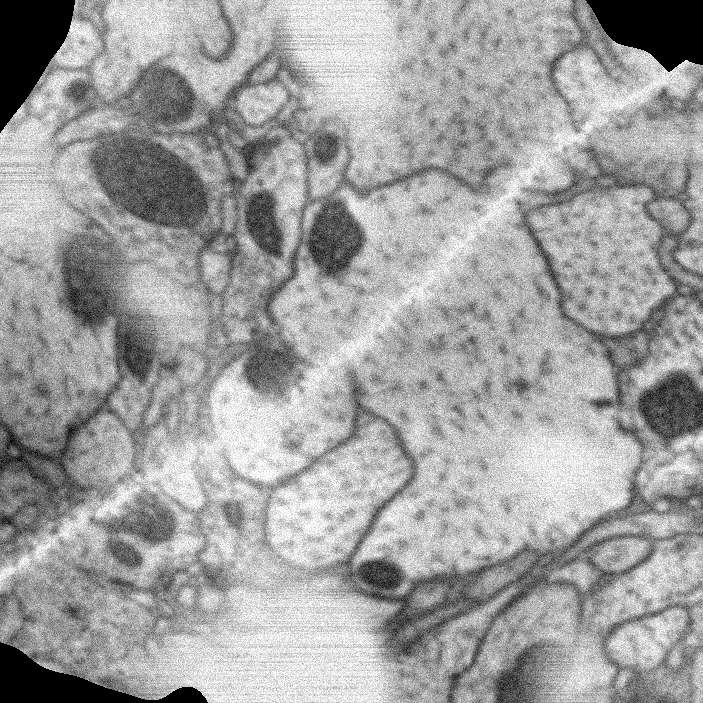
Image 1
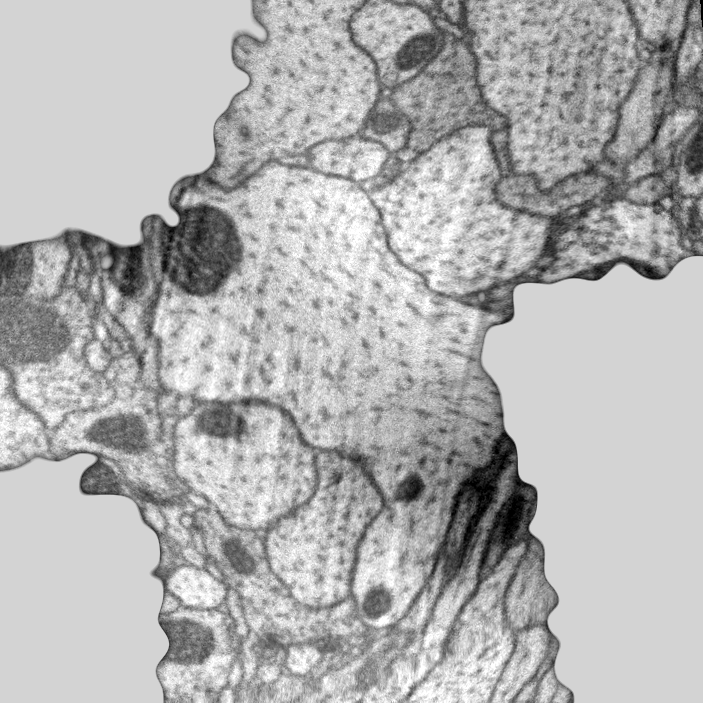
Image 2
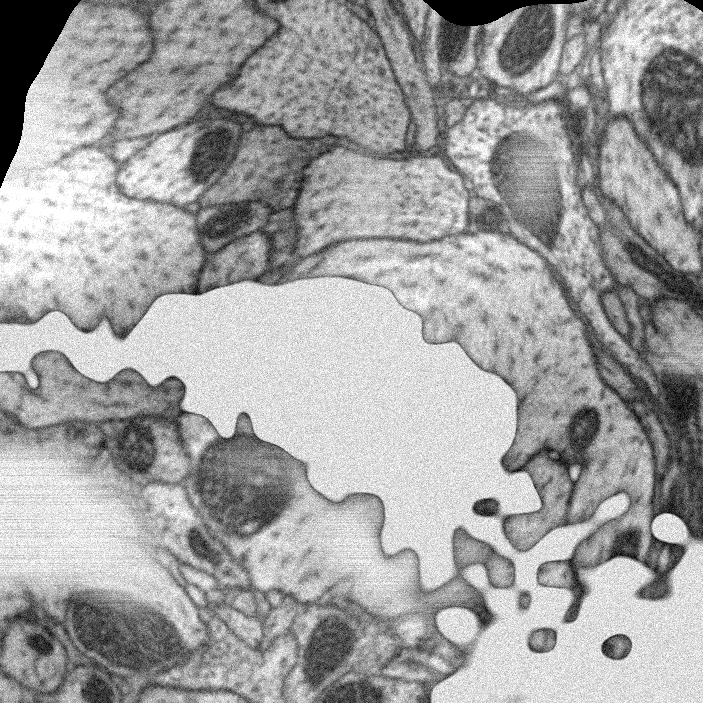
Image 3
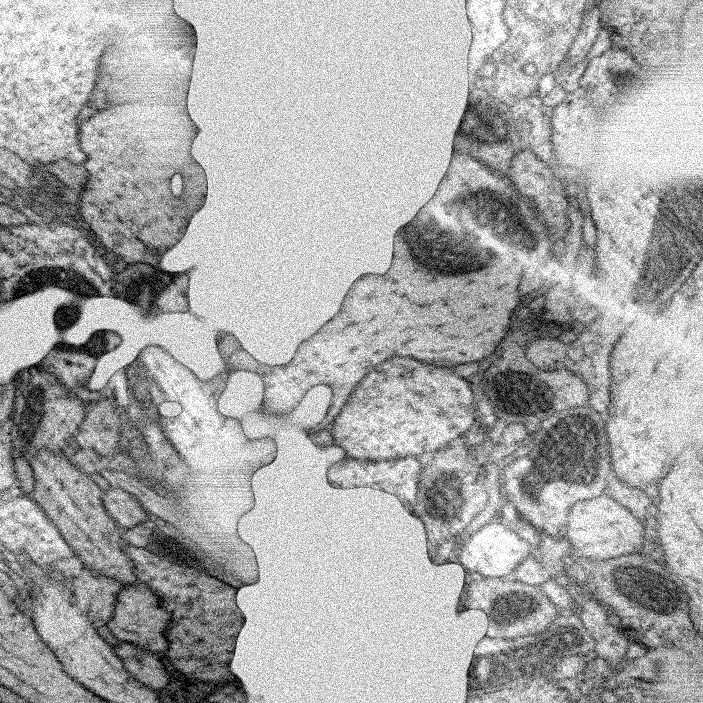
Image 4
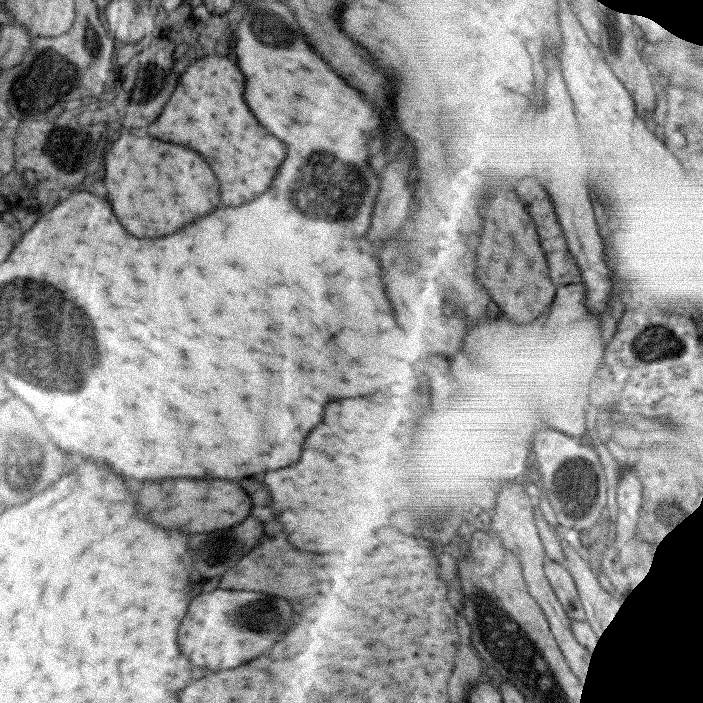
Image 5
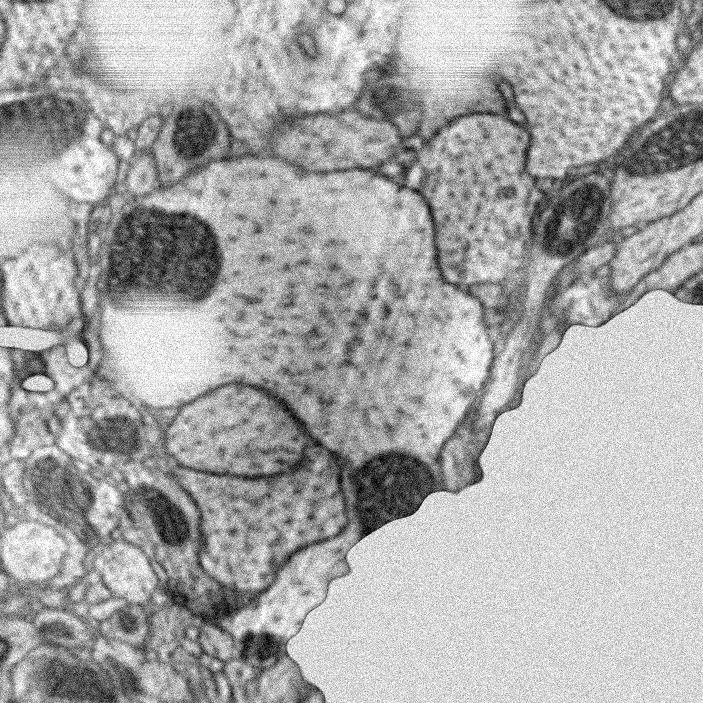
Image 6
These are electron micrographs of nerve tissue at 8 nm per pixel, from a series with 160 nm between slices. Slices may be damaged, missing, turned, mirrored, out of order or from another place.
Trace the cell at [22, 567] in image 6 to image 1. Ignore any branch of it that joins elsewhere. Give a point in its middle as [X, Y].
[101, 454]

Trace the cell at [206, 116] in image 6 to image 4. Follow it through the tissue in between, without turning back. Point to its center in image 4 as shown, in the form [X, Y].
[479, 126]

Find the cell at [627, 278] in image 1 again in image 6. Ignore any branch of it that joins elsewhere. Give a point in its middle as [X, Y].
[486, 200]

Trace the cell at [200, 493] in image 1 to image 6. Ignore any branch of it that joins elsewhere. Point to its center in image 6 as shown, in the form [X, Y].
[128, 572]

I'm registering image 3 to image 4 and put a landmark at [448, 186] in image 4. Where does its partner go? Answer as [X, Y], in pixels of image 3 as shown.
[190, 437]

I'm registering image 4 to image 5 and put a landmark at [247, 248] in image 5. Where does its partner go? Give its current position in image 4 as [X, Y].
[291, 400]

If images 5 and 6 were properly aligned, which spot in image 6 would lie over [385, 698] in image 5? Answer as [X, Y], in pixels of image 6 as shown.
[614, 38]

